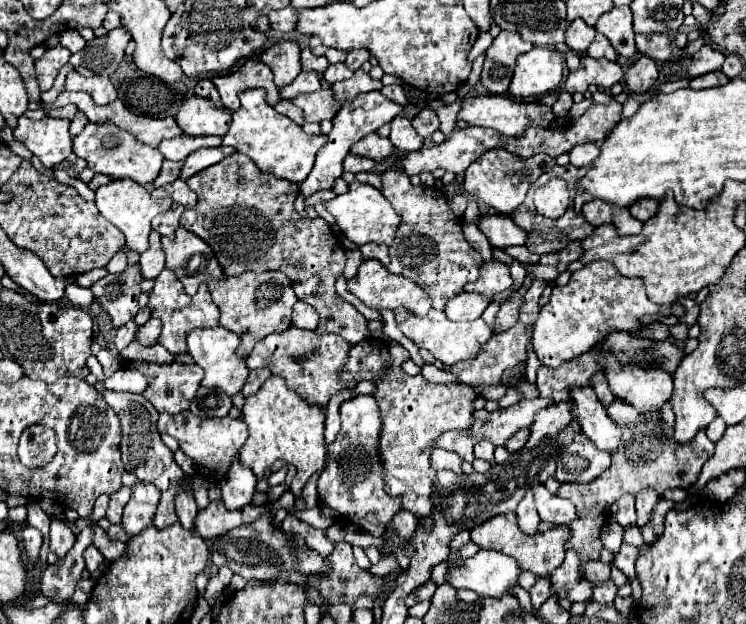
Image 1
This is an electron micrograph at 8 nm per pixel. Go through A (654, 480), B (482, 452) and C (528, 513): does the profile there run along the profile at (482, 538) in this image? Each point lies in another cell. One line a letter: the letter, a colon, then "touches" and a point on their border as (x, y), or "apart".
A: touches (571, 535)
B: apart
C: touches (521, 527)

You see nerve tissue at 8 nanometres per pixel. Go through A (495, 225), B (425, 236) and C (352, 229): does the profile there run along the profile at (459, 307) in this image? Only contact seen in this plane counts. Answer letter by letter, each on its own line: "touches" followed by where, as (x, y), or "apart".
A: apart
B: touches (449, 299)
C: apart

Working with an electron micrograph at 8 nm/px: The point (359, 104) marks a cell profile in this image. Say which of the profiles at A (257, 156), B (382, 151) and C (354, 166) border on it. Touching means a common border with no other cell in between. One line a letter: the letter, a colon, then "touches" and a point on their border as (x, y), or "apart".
A: touches (314, 160)
B: touches (361, 138)
C: touches (343, 161)

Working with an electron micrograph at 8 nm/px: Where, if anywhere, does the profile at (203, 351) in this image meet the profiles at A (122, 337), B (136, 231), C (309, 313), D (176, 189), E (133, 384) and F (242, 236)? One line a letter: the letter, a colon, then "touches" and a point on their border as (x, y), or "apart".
A: apart
B: apart
C: apart
D: apart
E: apart
F: apart

